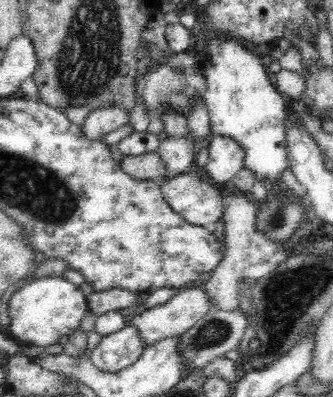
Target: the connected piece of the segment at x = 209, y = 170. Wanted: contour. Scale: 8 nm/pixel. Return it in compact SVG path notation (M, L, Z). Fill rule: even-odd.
M213 135L208 144L209 156L201 172L205 178L220 187L230 182L244 167L244 149L230 137Z

